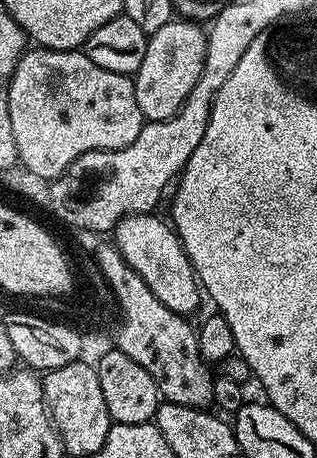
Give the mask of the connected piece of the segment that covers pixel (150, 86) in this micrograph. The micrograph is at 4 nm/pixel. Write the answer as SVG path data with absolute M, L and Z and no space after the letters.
M174 18L162 30L151 33L146 46L146 58L135 74L138 110L142 110L145 121L170 118L182 106L186 94L194 90L194 82L202 74L206 58L208 37L201 25L191 20Z

